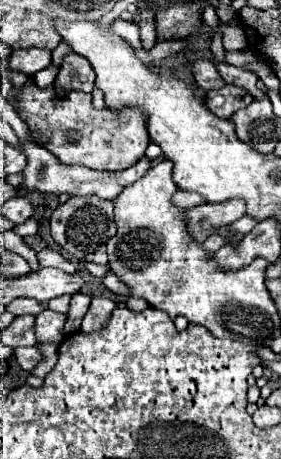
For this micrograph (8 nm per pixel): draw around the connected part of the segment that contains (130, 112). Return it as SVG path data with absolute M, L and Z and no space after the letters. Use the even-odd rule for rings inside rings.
M30 77L30 83L26 83L22 89L16 89L16 99L18 111L22 119L28 123L28 129L32 131L32 139L38 145L42 139L42 147L54 153L64 165L84 165L96 171L128 169L144 157L146 147L150 143L144 117L138 109L98 111L92 107L90 93L72 91L68 97L62 99L56 95L54 87L40 91ZM68 129L76 129L80 133L80 139L76 143L66 137Z

